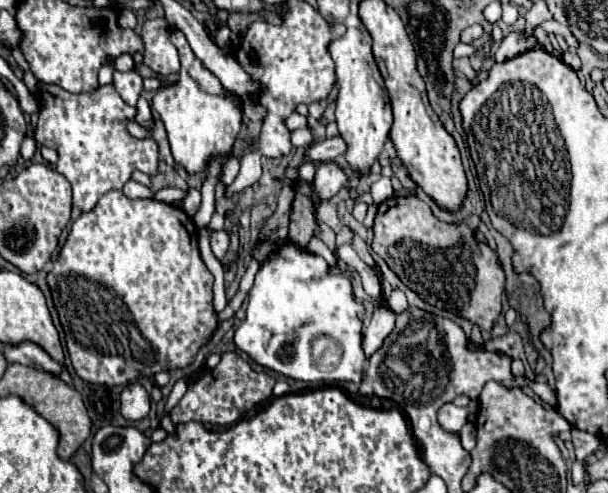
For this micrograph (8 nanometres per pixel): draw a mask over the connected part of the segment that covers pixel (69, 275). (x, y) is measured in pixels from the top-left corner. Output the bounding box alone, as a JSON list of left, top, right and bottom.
[47,190,217,386]

